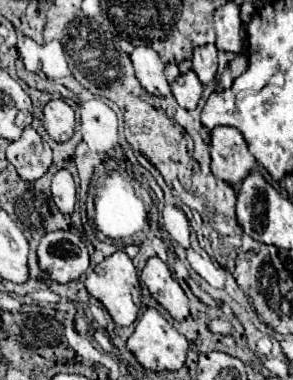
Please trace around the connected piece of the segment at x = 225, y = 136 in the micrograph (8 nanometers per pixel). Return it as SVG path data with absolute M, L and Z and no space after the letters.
M218 126L212 130L210 156L214 176L234 188L238 188L256 166L256 158L250 154L242 132L232 126Z

